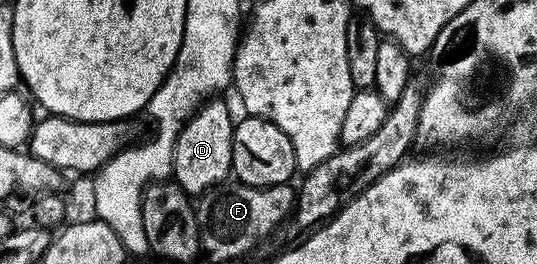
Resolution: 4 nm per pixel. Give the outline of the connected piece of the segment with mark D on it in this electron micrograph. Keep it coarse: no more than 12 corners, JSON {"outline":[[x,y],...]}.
{"outline":[[212,98],[176,134],[172,176],[196,198],[232,176],[234,116]]}

